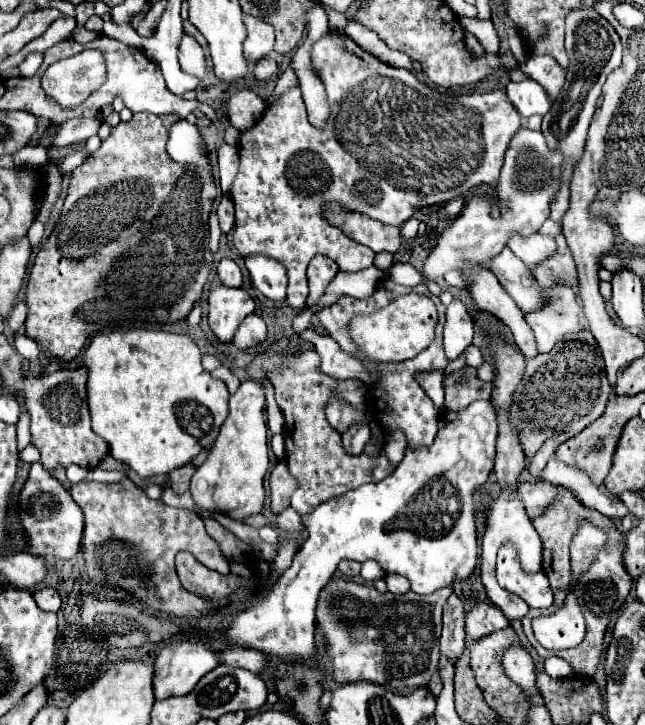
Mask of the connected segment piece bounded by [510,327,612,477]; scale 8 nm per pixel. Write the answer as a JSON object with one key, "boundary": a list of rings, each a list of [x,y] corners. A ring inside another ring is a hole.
{"boundary":[[[584,327],[580,333],[566,333],[560,341],[556,341],[552,351],[526,363],[524,379],[516,389],[510,409],[510,419],[516,429],[520,429],[524,453],[530,457],[532,477],[538,477],[560,443],[580,433],[582,427],[602,415],[610,393],[612,387],[606,379],[602,353],[588,327]]]}

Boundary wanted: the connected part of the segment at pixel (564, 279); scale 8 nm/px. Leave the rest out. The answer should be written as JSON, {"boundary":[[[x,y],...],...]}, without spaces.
{"boundary":[[[562,235],[556,237],[556,243],[558,243],[556,255],[552,259],[540,263],[534,269],[534,277],[540,287],[550,289],[556,285],[564,285],[564,287],[570,287],[578,295],[578,271],[576,271],[574,257]]]}

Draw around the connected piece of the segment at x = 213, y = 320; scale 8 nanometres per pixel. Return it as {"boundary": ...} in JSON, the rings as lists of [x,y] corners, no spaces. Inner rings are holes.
{"boundary":[[[216,287],[208,295],[208,325],[222,343],[234,339],[236,329],[254,311],[254,301],[244,289]]]}

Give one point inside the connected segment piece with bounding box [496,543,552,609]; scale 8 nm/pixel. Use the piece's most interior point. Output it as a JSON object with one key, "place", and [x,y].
{"place":[533,587]}

